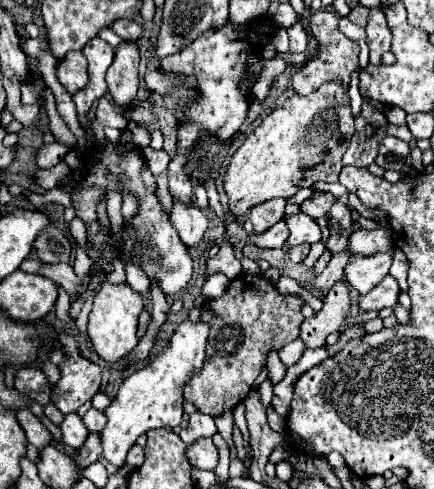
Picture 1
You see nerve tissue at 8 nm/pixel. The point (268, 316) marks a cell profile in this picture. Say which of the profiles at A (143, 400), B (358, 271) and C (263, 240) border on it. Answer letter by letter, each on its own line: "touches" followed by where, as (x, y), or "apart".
A: touches (203, 361)
B: apart
C: apart

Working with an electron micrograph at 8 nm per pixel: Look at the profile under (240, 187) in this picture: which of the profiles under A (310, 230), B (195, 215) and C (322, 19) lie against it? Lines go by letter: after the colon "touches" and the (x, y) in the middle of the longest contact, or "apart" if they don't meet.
A: apart
B: apart
C: touches (326, 82)

